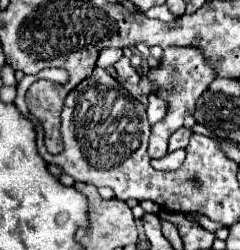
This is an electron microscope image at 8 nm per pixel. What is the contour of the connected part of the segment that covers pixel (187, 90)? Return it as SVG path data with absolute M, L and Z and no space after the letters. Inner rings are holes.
M170 47L164 49L162 59L158 61L156 67L148 69L148 81L150 83L164 83L164 85L178 85L178 91L164 91L164 101L168 103L168 111L164 121L158 121L156 125L152 125L152 135L150 135L150 145L148 145L148 155L152 159L160 159L164 157L164 145L168 145L168 137L184 125L186 115L194 115L194 107L198 97L210 87L210 83L214 81L214 69L210 69L210 65L206 65L206 57L202 57L202 53L198 53L198 49L194 47ZM172 93L178 93L178 99L172 99Z

